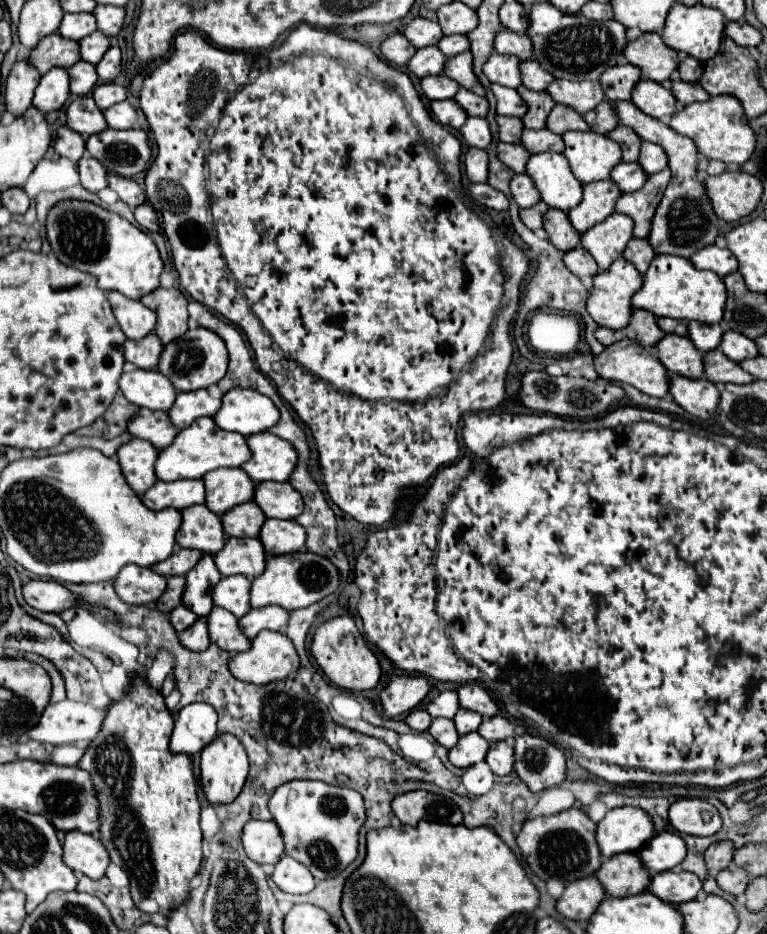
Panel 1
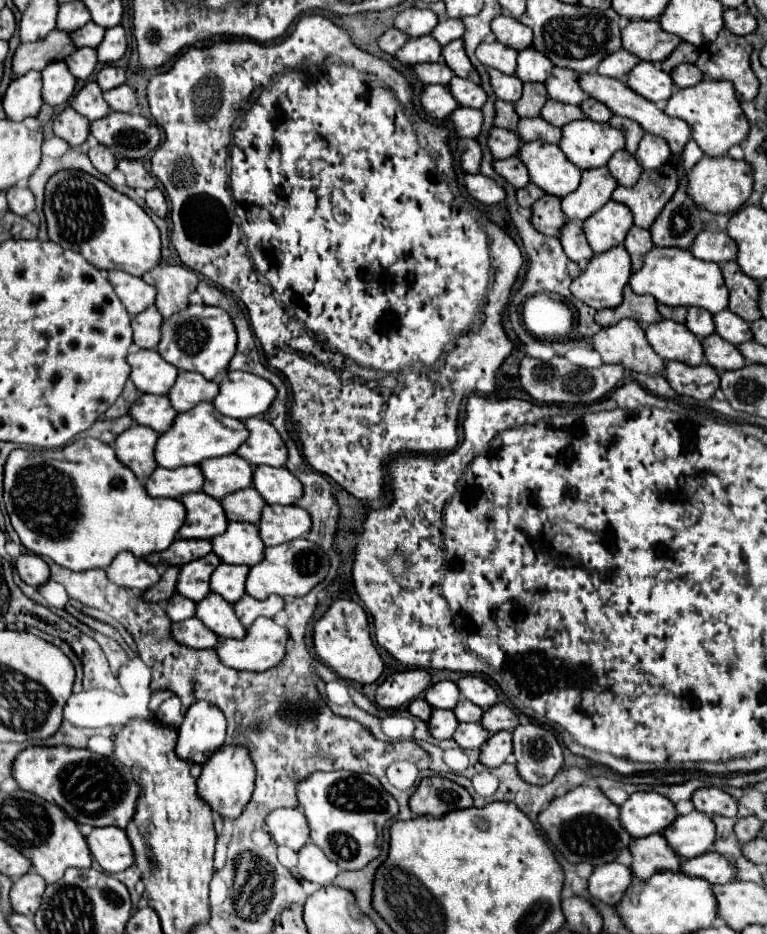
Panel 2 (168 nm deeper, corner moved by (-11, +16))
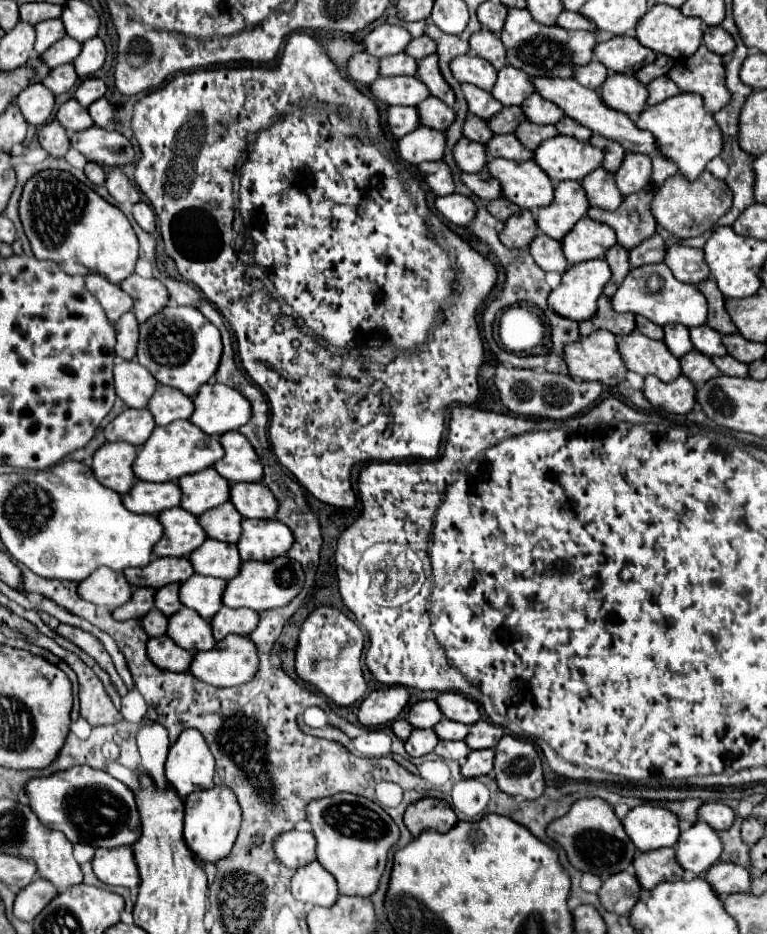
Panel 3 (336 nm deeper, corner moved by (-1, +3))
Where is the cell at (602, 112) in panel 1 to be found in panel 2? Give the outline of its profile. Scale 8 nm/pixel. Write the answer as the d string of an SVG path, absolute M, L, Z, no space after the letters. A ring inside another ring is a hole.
M587 98L581 104L581 108L587 114L587 118L597 120L597 122L609 122L609 118L613 116L613 112L609 112L609 108L605 108L605 104L601 104L599 100L593 100L593 98Z

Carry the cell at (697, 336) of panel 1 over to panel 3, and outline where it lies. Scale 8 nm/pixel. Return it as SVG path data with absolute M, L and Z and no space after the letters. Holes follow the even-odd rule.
M665 325L663 327L663 343L667 345L667 349L679 359L685 353L689 353L693 349L691 339L689 339L689 329L683 325Z

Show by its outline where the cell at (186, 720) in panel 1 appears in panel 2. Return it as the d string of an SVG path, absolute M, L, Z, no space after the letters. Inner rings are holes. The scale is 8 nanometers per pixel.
M197 700L185 712L185 720L179 726L177 756L203 764L225 740L225 714L207 700Z

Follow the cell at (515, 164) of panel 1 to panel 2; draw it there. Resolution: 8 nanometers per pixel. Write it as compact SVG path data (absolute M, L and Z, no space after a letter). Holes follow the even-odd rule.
M493 128L489 134L489 148L491 148L493 158L497 160L517 156L517 148L521 148L521 138L513 130Z

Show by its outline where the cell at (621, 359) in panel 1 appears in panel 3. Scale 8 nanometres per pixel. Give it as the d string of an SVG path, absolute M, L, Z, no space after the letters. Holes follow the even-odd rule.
M597 329L575 343L567 343L563 359L569 375L577 381L599 381L609 387L619 385L627 375L627 367L615 347L615 335L605 329Z

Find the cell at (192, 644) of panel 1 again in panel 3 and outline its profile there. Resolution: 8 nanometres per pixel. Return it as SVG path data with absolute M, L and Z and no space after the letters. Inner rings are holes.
M153 637L147 641L147 657L151 657L151 663L159 669L167 671L187 671L191 665L191 653L179 649L175 641L169 637Z

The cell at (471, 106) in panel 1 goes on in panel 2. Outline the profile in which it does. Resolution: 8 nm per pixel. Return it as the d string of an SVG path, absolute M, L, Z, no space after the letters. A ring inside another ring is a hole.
M453 78L449 82L449 90L455 96L455 100L461 106L467 106L467 108L481 108L485 104L485 100L487 100L485 90L481 86L477 86L477 84L473 84L471 80Z

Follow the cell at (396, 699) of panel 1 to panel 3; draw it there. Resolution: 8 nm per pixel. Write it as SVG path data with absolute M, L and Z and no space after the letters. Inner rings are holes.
M385 687L371 691L359 707L357 713L359 723L365 727L391 723L399 717L407 701L409 701L409 693L405 687Z

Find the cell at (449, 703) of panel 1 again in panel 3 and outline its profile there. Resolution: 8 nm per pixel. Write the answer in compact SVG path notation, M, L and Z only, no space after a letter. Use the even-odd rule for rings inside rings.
M419 701L411 707L409 715L407 715L407 721L415 727L415 729L427 729L427 727L433 727L435 723L441 721L441 713L439 713L439 707L435 701Z

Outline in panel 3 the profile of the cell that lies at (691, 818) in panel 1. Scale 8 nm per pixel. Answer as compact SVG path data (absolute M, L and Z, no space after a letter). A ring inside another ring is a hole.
M705 803L699 809L699 819L707 821L715 831L729 829L735 821L735 811L725 803Z

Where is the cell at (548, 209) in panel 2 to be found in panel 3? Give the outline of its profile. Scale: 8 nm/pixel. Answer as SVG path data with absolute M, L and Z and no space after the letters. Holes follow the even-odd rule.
M523 209L521 213L515 213L507 219L503 231L499 233L499 239L503 241L503 245L511 249L527 249L535 237L535 231L537 231L537 225L535 225L533 213Z

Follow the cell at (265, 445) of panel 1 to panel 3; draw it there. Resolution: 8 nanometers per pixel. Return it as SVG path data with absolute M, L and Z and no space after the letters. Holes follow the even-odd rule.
M239 431L223 433L219 437L219 443L223 445L225 455L223 459L215 461L213 467L221 477L225 477L229 483L261 481L263 465L259 461L259 455Z

